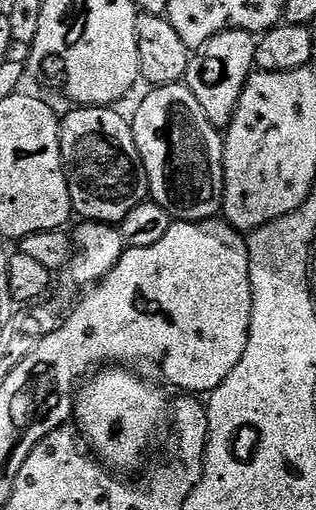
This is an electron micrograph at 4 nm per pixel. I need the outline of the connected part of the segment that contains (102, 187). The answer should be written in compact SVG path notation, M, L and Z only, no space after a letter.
M105 106L71 108L67 115L65 113L62 115L59 123L63 171L67 177L71 208L80 219L88 222L121 223L125 220L125 216L129 216L129 212L133 212L133 208L137 208L137 204L146 202L149 198L147 173L137 152L131 123L115 110L118 109Z

